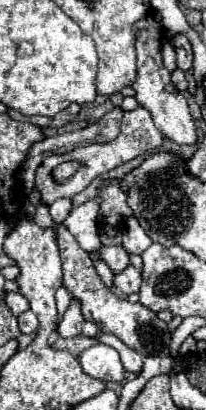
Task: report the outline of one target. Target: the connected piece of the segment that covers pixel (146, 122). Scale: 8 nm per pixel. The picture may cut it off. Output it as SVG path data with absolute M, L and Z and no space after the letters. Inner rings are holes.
M140 106L140 108L132 110L132 112L124 112L122 126L120 126L120 134L118 134L118 138L114 138L112 142L108 142L108 144L88 144L88 146L80 146L78 150L72 150L72 152L68 152L68 154L60 154L60 156L54 154L54 156L44 158L44 162L42 162L42 164L38 166L38 170L36 170L36 184L34 184L34 188L40 192L40 200L42 200L40 204L50 206L50 204L54 204L58 198L72 198L74 194L78 194L80 190L84 190L94 178L98 178L98 176L110 172L112 168L120 166L120 164L124 164L124 162L128 162L128 160L134 160L134 158L146 154L148 150L160 148L162 140L164 140L164 134L154 126L152 116L150 116L150 112L148 112L146 108ZM64 160L78 160L78 162L82 162L82 168L80 168L68 182L56 184L56 182L52 180L52 168L58 166L58 164L64 162Z

